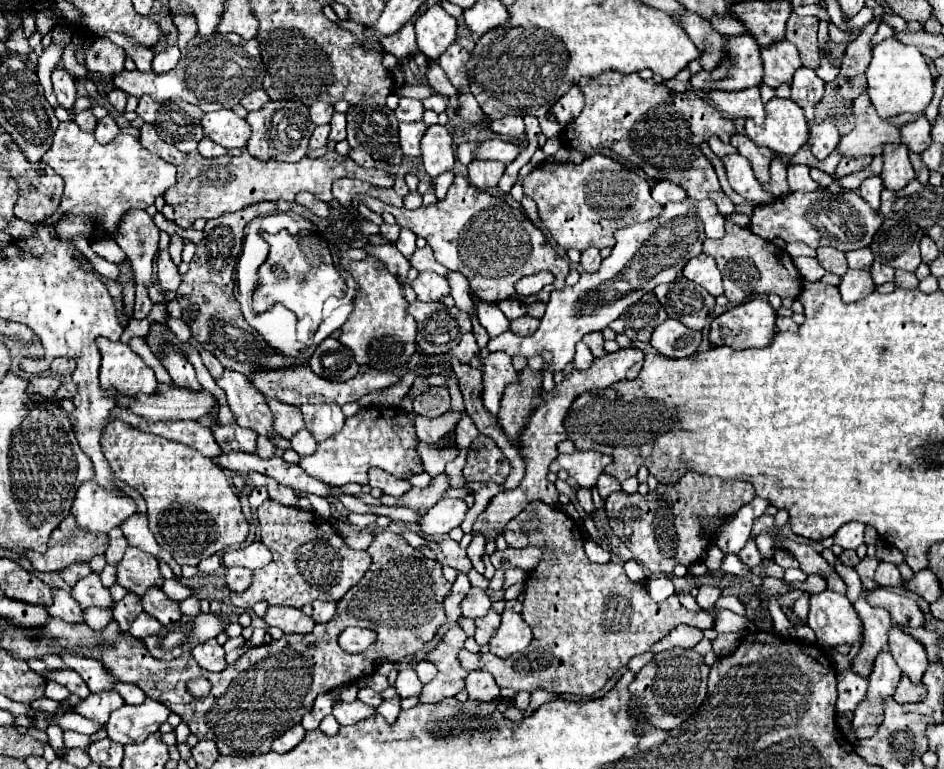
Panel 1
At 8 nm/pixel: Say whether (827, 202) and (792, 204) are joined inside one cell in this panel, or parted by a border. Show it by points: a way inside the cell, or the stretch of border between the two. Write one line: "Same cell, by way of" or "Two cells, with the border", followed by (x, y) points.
Same cell, by way of (809, 208)

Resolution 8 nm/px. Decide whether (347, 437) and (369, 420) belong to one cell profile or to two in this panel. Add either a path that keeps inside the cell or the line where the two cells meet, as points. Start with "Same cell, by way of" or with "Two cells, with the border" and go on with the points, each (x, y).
Same cell, by way of (349, 436)

